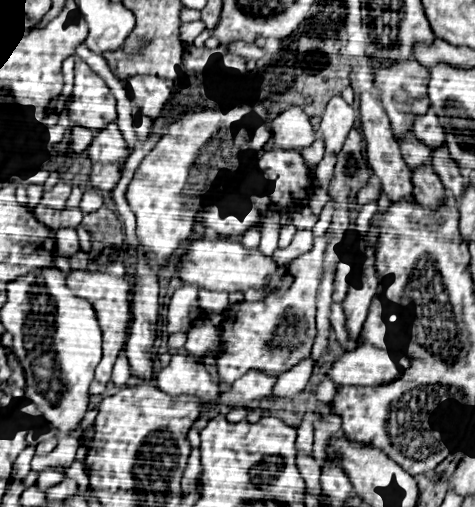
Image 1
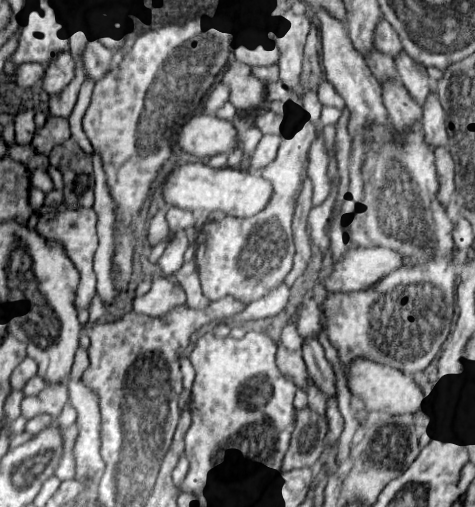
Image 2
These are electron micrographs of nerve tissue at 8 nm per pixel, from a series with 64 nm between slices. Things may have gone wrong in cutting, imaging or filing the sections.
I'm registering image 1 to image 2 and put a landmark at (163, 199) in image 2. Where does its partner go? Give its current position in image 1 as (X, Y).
(192, 277)

